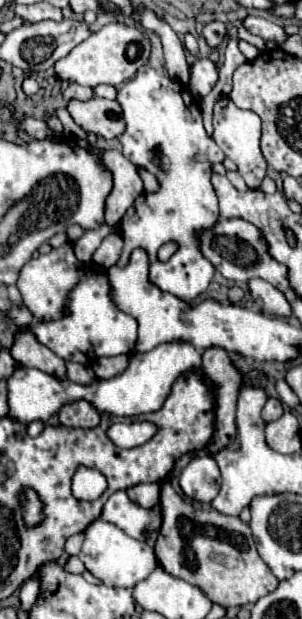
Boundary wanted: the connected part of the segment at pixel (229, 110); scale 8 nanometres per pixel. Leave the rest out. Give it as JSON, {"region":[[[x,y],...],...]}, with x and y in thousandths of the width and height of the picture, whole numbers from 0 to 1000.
{"region":[[[752,153],[712,163],[705,173],[705,228],[732,237],[745,254],[758,254],[778,267],[791,283],[811,289],[825,305],[858,305],[877,279],[884,279],[884,263],[871,257],[871,247],[858,241],[858,225],[864,225],[864,192],[838,179],[791,176]]]}

